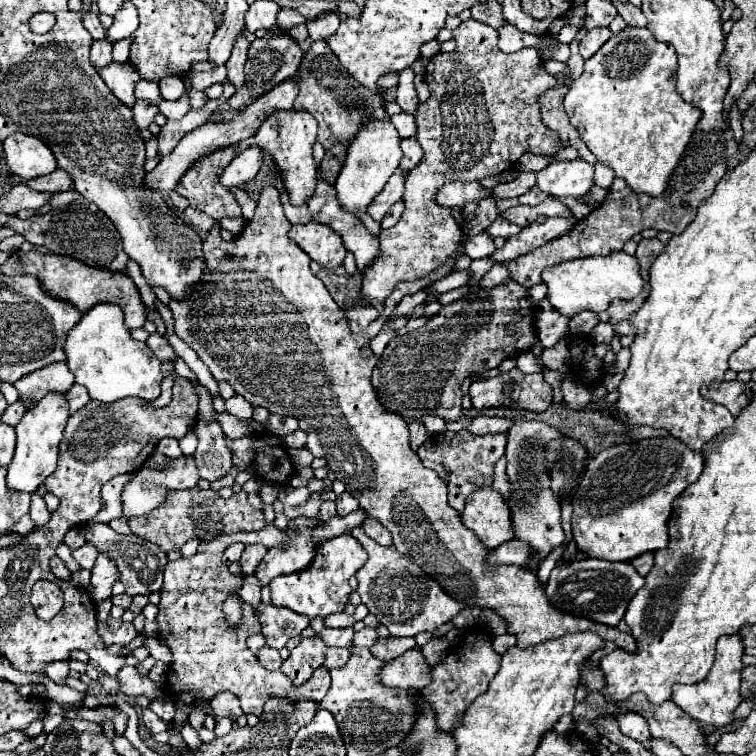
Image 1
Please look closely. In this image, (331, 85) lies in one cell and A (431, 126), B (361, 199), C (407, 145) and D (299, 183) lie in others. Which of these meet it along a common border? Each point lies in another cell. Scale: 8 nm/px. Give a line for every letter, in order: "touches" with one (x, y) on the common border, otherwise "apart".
A: apart
B: touches (362, 125)
C: apart
D: touches (312, 116)

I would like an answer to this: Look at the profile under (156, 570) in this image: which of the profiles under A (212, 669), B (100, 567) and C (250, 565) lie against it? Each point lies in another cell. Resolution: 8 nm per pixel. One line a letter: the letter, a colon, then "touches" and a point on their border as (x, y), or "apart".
A: touches (162, 575)
B: touches (114, 560)
C: apart

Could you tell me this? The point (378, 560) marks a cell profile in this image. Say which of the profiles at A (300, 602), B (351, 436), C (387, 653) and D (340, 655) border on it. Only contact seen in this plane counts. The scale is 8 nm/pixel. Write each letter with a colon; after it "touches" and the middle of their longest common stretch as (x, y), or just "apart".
A: touches (363, 549)
B: touches (428, 575)
C: touches (401, 637)
D: apart

